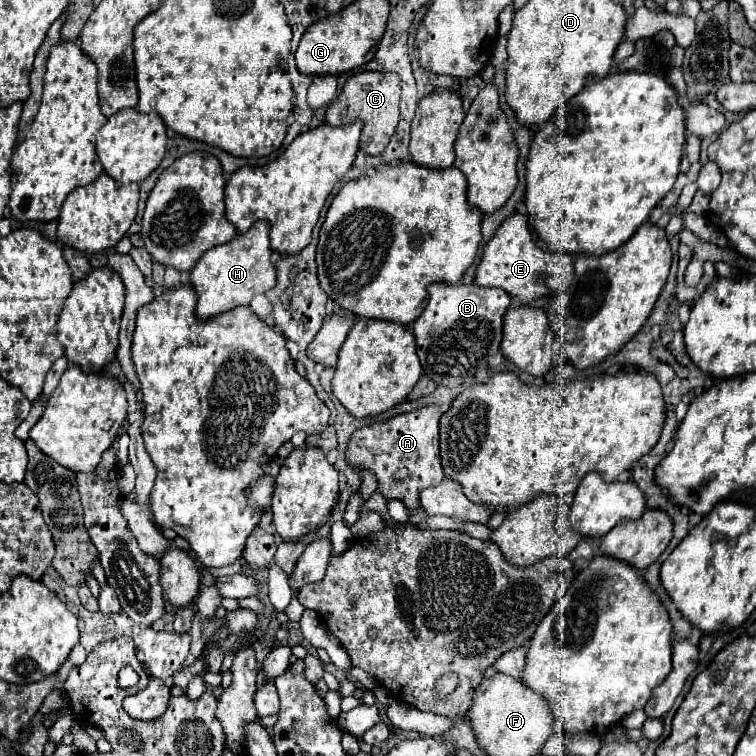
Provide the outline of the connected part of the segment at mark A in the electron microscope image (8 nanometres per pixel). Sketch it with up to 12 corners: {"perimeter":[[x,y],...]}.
{"perimeter":[[440,406],[362,426],[346,460],[408,512],[444,478]]}

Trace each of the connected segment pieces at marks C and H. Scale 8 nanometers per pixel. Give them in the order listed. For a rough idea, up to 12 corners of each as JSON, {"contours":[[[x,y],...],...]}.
{"contours":[[[358,72],[326,110],[362,120],[360,148],[378,156],[396,130],[398,76]],[[270,222],[210,248],[190,272],[204,320],[276,284]]]}

